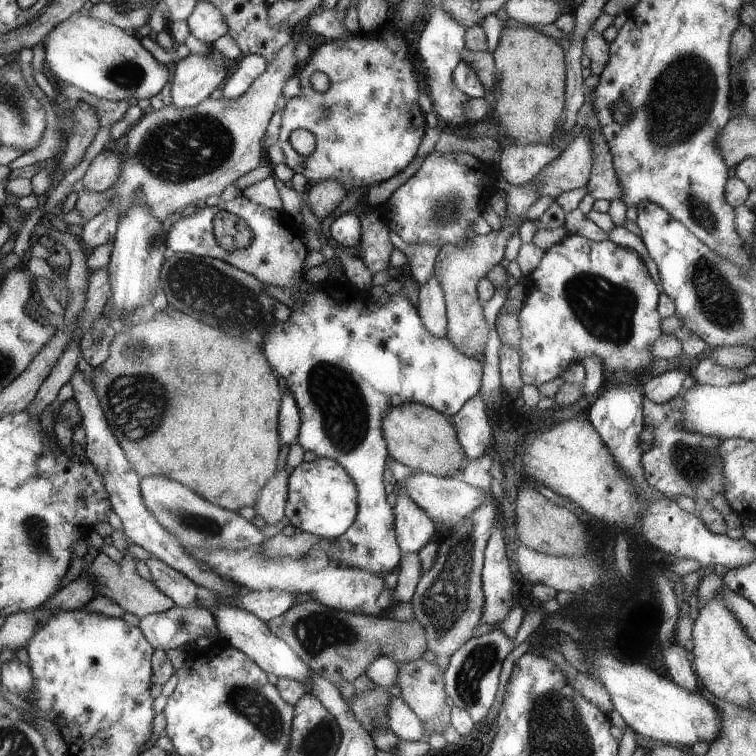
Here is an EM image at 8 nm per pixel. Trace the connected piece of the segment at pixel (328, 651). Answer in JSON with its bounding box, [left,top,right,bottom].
[268,599,427,686]

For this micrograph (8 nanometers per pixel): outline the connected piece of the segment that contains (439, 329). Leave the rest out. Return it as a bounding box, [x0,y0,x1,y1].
[417,275,447,337]

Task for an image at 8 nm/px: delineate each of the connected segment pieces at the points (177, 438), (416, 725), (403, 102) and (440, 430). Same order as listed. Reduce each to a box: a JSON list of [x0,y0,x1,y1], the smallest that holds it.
[[91,305,282,513],[388,697,427,741],[277,23,424,191],[381,401,467,477]]

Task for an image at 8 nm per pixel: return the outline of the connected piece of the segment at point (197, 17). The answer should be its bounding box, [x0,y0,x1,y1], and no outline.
[186,1,229,44]

